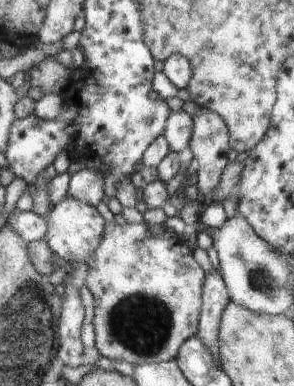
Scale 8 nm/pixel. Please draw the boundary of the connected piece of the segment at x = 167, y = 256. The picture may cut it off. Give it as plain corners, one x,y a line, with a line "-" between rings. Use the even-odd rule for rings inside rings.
114,220
106,223
104,238
101,240
101,246
94,251
88,260
88,274
86,274
86,288
90,290
94,298
94,318
93,325
95,330
95,346
99,350
99,354
111,361
128,362
133,367
139,364
154,364
155,362
168,362
175,358
180,350
181,344
186,340
196,336
199,329
199,316
202,308
202,286
204,286
204,278
206,274
194,259
194,250
184,244
178,233
169,229
164,224
150,225
146,221
138,222
138,224
116,224

